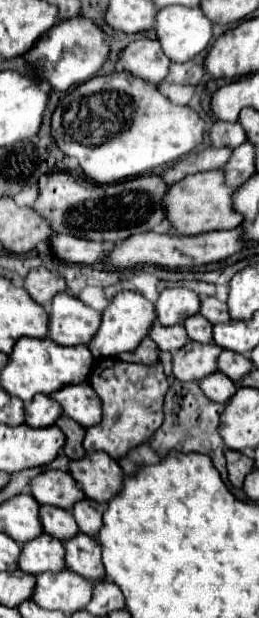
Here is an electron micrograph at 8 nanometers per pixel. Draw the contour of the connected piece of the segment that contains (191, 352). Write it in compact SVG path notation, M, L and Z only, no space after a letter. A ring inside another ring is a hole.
M187 342L187 346L173 352L173 376L181 382L201 380L217 370L217 344Z

